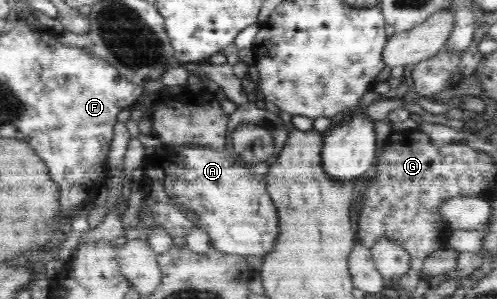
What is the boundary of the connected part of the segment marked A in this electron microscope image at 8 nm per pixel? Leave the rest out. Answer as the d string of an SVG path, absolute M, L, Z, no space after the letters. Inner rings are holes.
M184 145L178 149L178 151L168 151L165 153L162 150L157 150L153 156L153 159L148 159L142 166L144 173L140 177L140 187L144 193L144 199L142 199L142 205L140 206L140 217L139 224L142 226L144 231L150 233L154 228L160 228L166 230L168 234L174 237L185 237L188 235L192 227L199 227L210 237L210 245L214 246L218 252L224 254L236 254L236 255L256 255L265 256L270 253L274 242L279 235L279 215L277 212L277 207L271 200L270 194L267 192L267 183L264 174L254 173L250 168L243 167L241 170L237 169L236 161L225 149L224 150L213 150L207 147L202 147L201 145Z

